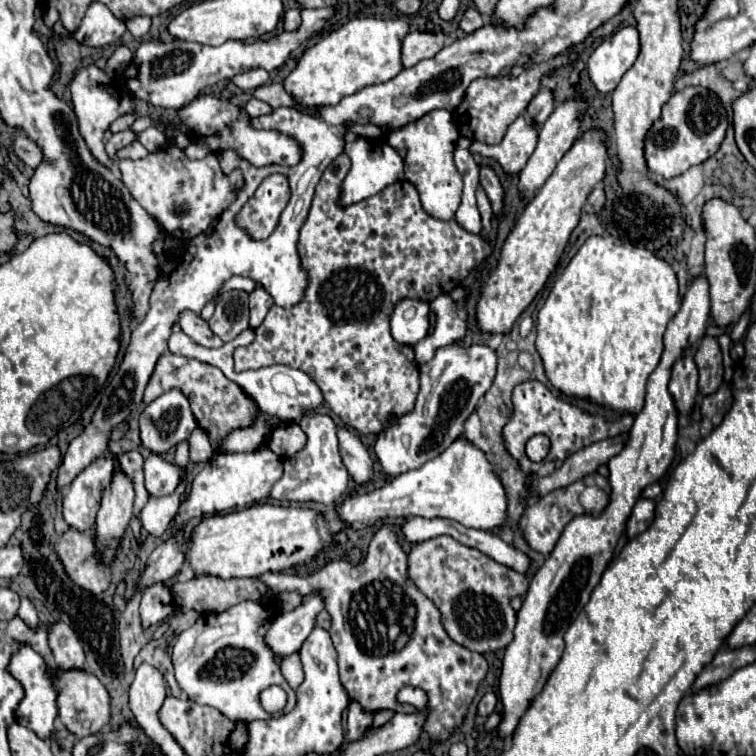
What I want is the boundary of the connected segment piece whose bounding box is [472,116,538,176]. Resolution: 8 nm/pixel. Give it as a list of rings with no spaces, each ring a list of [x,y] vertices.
[[[518,116],[510,124],[510,128],[500,144],[488,146],[482,142],[474,142],[472,148],[482,148],[484,158],[492,158],[492,160],[500,162],[502,170],[508,176],[516,176],[524,168],[528,158],[532,156],[536,142],[538,142],[538,126],[530,124],[526,120],[526,116]]]

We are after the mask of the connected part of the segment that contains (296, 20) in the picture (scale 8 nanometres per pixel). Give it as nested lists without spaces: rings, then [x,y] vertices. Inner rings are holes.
[[[286,10],[286,14],[284,14],[284,30],[294,32],[294,30],[300,28],[300,24],[302,24],[300,10]]]

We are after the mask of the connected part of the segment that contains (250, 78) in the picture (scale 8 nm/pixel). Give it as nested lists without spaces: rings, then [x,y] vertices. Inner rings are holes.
[[[258,68],[258,70],[248,70],[248,72],[242,72],[242,74],[236,74],[236,76],[232,78],[232,82],[234,82],[238,88],[242,88],[242,90],[256,90],[258,86],[266,84],[268,78],[270,78],[268,72],[262,70],[262,68]]]

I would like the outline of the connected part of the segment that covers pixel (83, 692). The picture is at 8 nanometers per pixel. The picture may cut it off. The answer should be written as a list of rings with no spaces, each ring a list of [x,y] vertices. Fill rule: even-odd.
[[[60,672],[56,676],[56,688],[60,692],[58,696],[58,718],[62,720],[62,724],[78,738],[84,736],[92,736],[102,732],[112,718],[110,712],[110,694],[108,690],[100,684],[100,680],[96,680],[96,676],[92,676],[90,672]]]

